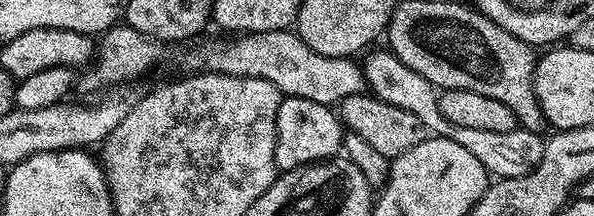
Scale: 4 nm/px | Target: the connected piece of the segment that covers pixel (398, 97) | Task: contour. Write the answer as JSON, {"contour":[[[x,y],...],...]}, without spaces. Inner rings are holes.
{"contour":[[[367,52],[366,61],[361,62],[369,92],[385,105],[412,111],[412,115],[416,115],[416,119],[420,119],[420,123],[424,123],[426,130],[433,136],[447,137],[452,139],[452,143],[460,143],[460,147],[464,147],[475,159],[480,159],[480,163],[484,163],[491,178],[523,177],[540,163],[544,144],[541,132],[521,127],[512,131],[479,131],[477,127],[456,127],[456,123],[448,123],[448,119],[444,119],[438,102],[439,90],[431,81],[424,79],[424,75],[416,75],[412,67],[404,67],[404,63],[400,63],[400,59],[393,53],[374,52]]]}

